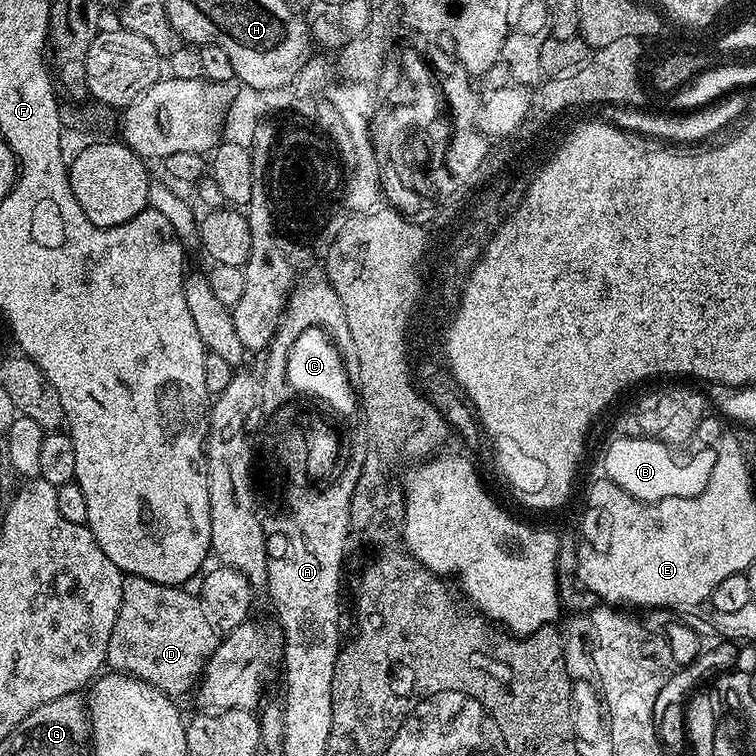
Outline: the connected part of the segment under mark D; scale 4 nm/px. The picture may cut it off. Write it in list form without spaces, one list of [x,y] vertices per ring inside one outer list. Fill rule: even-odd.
[[[125,575],[124,585],[122,586],[122,602],[120,603],[120,609],[118,610],[118,618],[114,622],[114,630],[110,634],[110,642],[108,643],[108,659],[106,661],[106,664],[109,669],[112,669],[113,671],[123,672],[125,675],[132,675],[139,680],[144,680],[148,684],[154,685],[158,691],[165,692],[166,695],[173,698],[180,698],[180,695],[186,693],[189,689],[190,689],[189,690],[190,692],[199,683],[199,680],[203,672],[200,669],[198,669],[198,662],[200,662],[202,658],[206,658],[206,654],[204,654],[204,652],[208,652],[208,650],[211,650],[211,652],[214,653],[220,641],[220,636],[219,636],[218,631],[212,626],[212,624],[210,624],[210,621],[208,621],[206,614],[204,614],[204,608],[202,606],[202,602],[200,601],[199,597],[193,591],[192,593],[184,592],[184,591],[188,591],[188,590],[185,590],[183,587],[180,587],[180,586],[173,586],[170,584],[159,584],[158,582],[154,582],[153,580],[147,580],[146,578],[142,578],[141,576]]]

